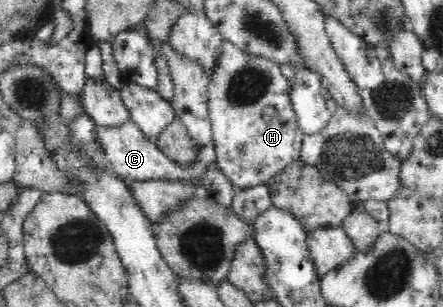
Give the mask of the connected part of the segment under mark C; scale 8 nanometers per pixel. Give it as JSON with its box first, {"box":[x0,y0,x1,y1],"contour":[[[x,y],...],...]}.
{"box":[95,119,216,195],"contour":[[[131,119],[125,121],[121,126],[105,128],[104,126],[95,126],[95,135],[97,143],[101,145],[105,157],[111,165],[114,172],[125,181],[145,182],[153,180],[163,181],[185,181],[193,183],[195,187],[200,188],[200,193],[204,195],[207,191],[203,189],[204,179],[209,166],[216,163],[215,146],[213,141],[205,144],[205,147],[199,152],[197,160],[191,166],[181,166],[170,160],[154,143],[145,137],[145,133]]]}

